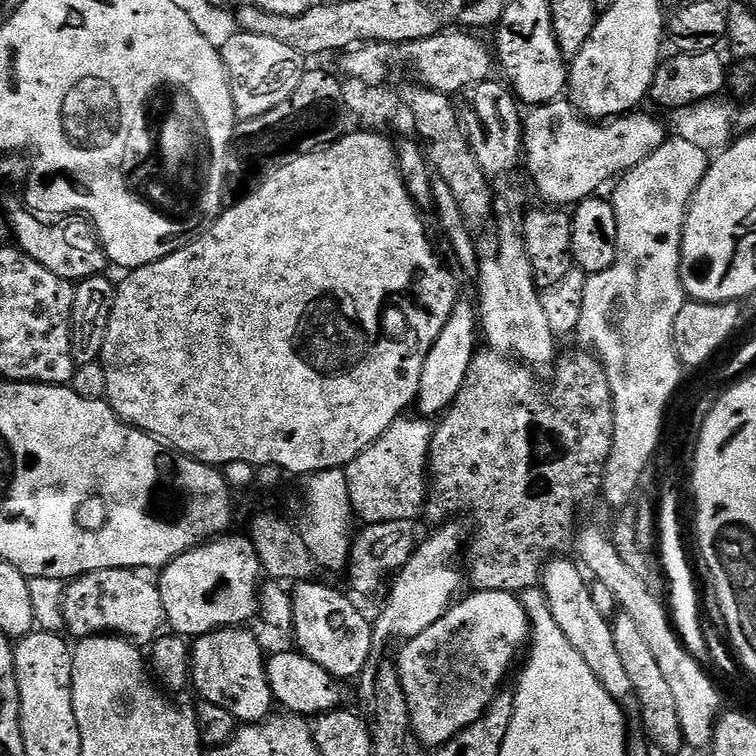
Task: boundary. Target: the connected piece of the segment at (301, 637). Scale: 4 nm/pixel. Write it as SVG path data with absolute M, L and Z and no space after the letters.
M315 579L297 583L291 589L293 600L293 626L291 633L296 634L295 647L310 662L318 662L322 670L326 670L330 675L335 676L341 682L359 677L366 665L373 659L374 649L372 646L373 621L364 617L356 609L356 604L348 596L343 596L336 588L331 588L328 584L316 584Z

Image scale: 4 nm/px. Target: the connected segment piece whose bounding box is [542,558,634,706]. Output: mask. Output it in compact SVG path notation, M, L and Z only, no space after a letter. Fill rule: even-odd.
M553 558L542 569L542 587L550 606L550 614L554 614L554 622L558 622L562 634L566 634L566 639L570 641L570 646L582 655L606 692L622 706L626 706L633 701L633 687L626 670L623 669L618 650L615 649L609 617L603 616L594 606L590 584L588 580L584 581L585 573L581 565L575 559L564 559L568 558Z

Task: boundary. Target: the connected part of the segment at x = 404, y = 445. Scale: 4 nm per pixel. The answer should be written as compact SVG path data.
M401 418L392 423L362 454L358 454L343 469L352 511L365 525L385 524L395 520L415 521L416 515L425 511L428 499L430 476L428 473L428 451L432 445L433 425L427 419L408 420Z

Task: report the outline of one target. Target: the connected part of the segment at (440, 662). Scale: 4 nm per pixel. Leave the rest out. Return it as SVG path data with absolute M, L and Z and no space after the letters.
M476 590L468 596L457 599L452 607L448 609L446 615L438 618L430 628L432 629L432 700L444 700L444 743L450 744L455 741L456 737L461 733L467 733L468 728L472 724L478 722L484 716L484 712L494 702L495 698L505 687L504 679L508 676L508 671L512 668L512 663L516 660L516 655L520 651L525 651L526 645L530 640L530 625L528 623L528 615L524 609L523 599L519 595L511 592L499 592L498 590L486 590L485 592Z

